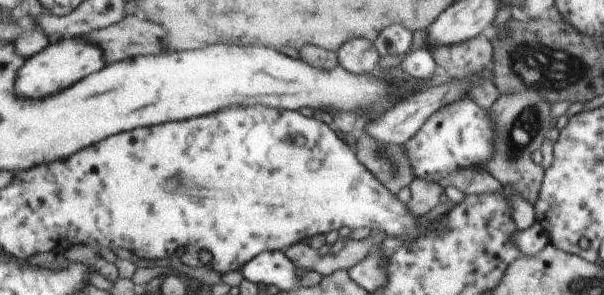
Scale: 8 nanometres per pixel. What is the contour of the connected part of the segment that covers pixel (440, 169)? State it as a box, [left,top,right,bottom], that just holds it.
[404,98,494,183]

